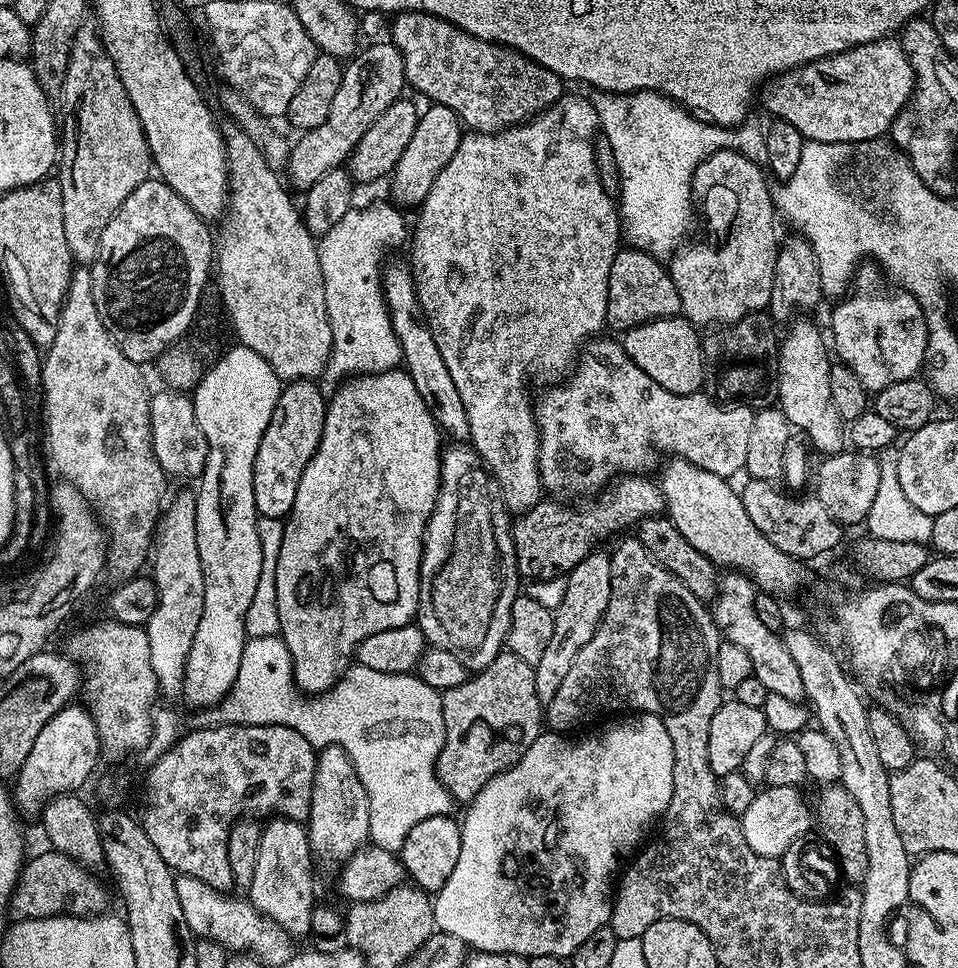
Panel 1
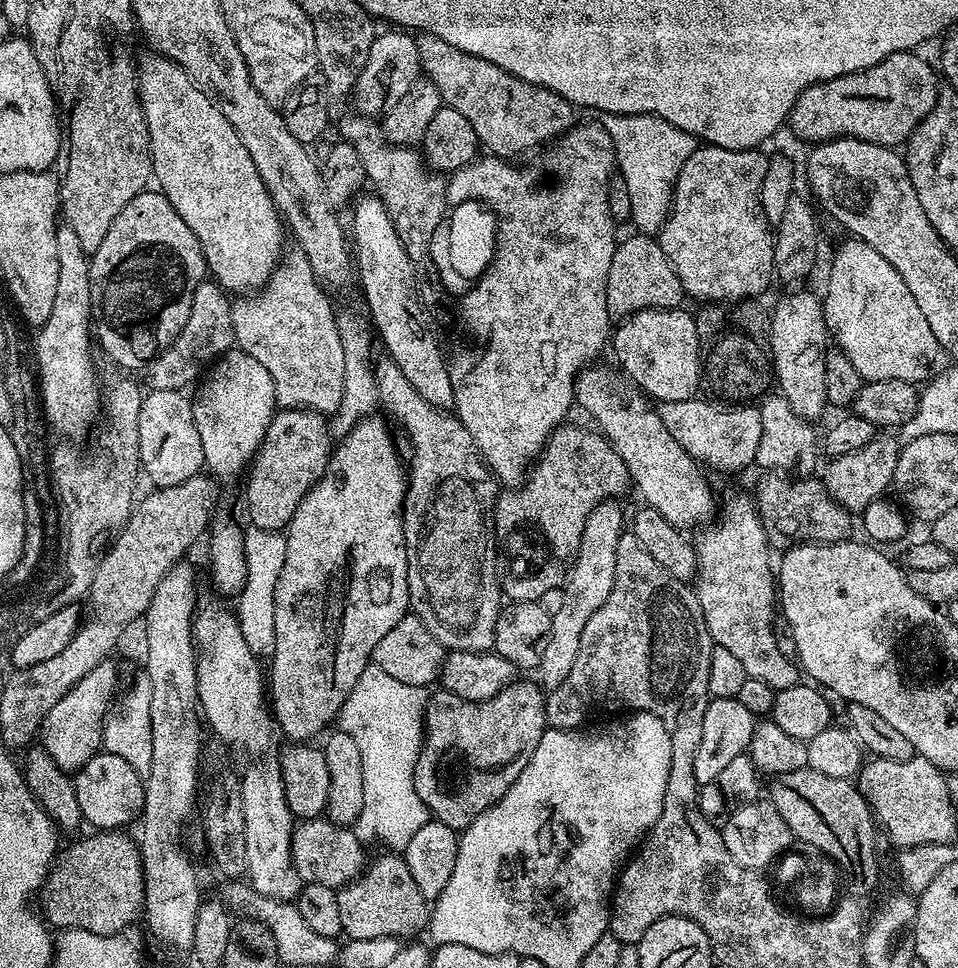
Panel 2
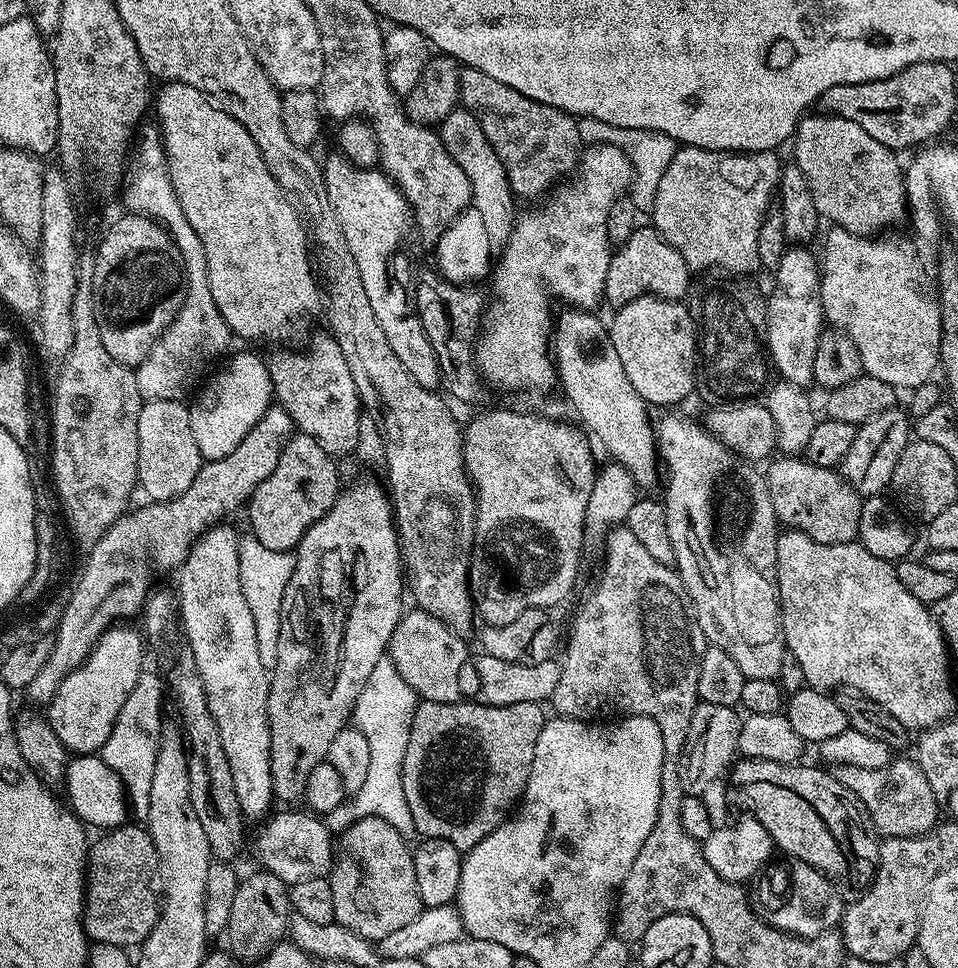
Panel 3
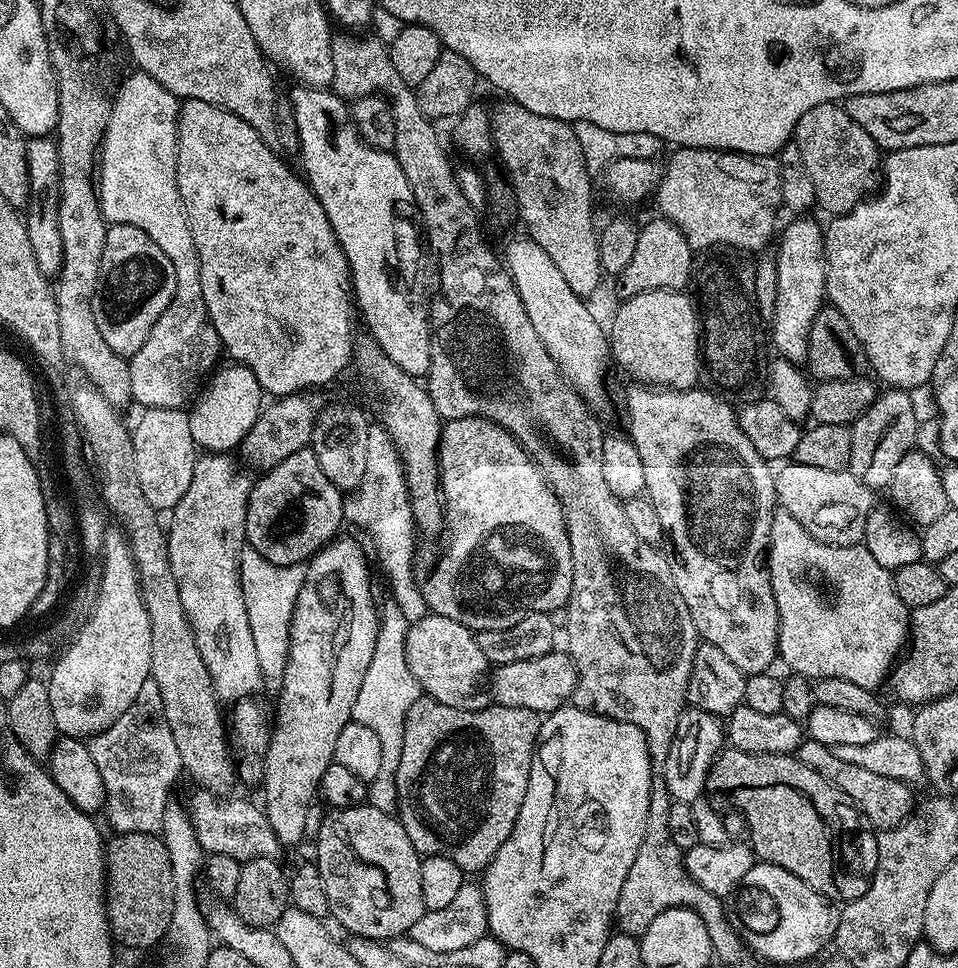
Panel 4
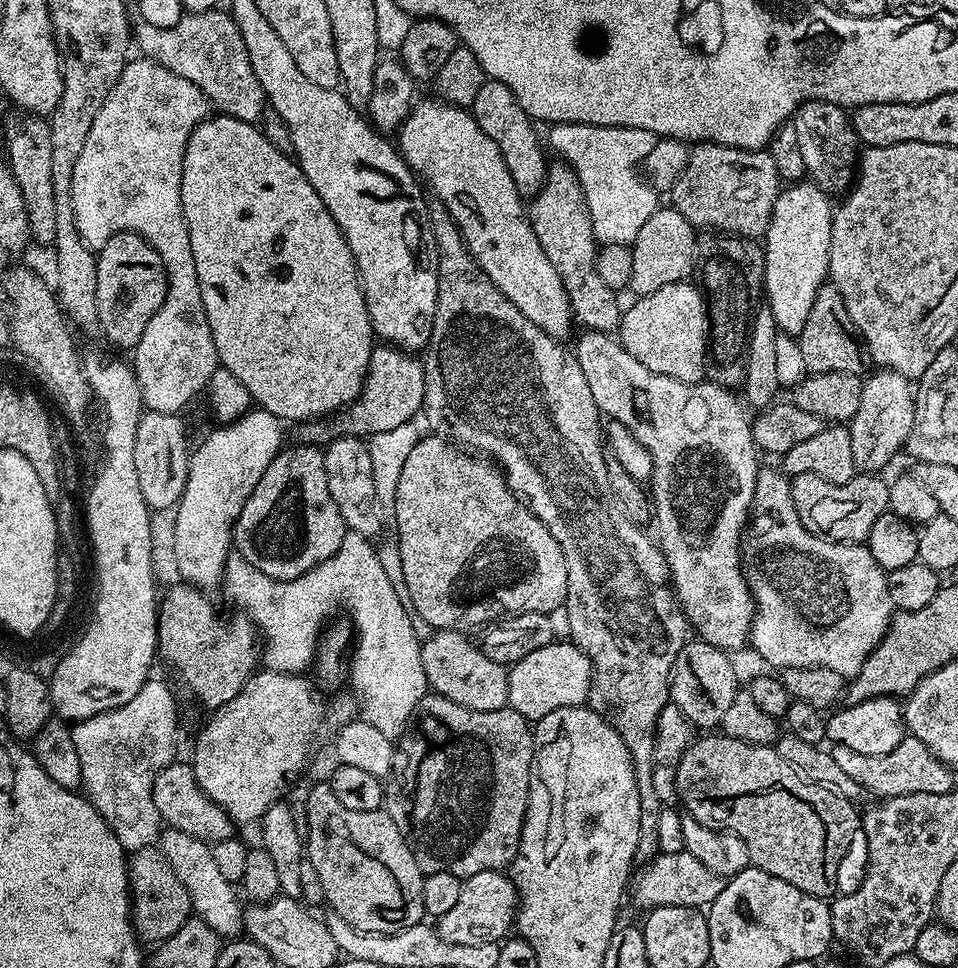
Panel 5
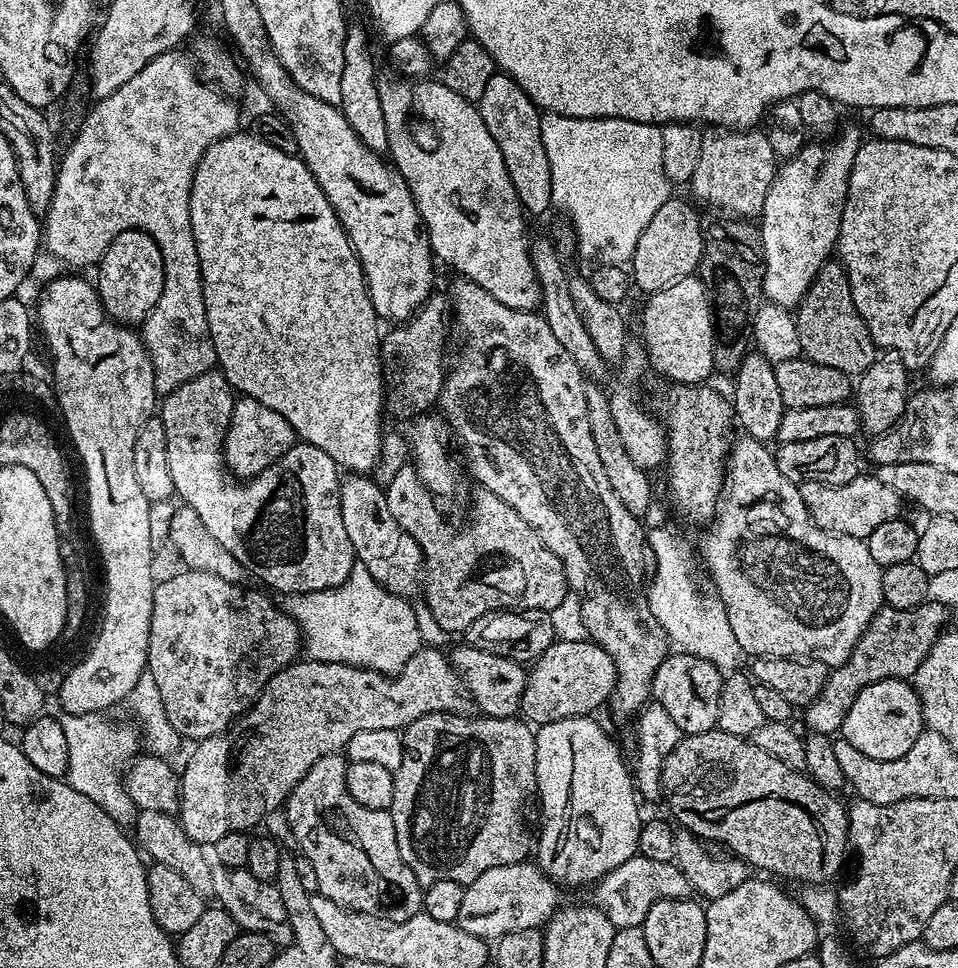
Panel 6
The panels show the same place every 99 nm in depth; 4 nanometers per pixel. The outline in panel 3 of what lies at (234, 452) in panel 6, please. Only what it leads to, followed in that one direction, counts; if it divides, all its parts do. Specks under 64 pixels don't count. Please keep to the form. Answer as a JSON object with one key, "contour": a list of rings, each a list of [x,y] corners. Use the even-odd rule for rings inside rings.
{"contour":[[[220,522],[203,532],[194,542],[194,546],[188,551],[188,557],[178,569],[180,575],[180,592],[178,591],[178,620],[184,623],[184,636],[188,639],[187,651],[191,652],[198,674],[202,678],[202,686],[206,690],[206,702],[210,706],[210,714],[214,714],[214,722],[218,726],[218,734],[222,738],[222,750],[226,750],[226,762],[230,762],[230,774],[234,777],[234,794],[238,794],[238,806],[245,817],[260,816],[264,818],[269,815],[274,795],[272,790],[271,762],[270,762],[270,722],[268,721],[268,681],[270,679],[269,669],[262,666],[258,656],[257,631],[254,630],[253,615],[250,614],[249,604],[242,592],[241,579],[238,574],[238,554],[240,536],[238,532],[228,525],[228,522]]]}

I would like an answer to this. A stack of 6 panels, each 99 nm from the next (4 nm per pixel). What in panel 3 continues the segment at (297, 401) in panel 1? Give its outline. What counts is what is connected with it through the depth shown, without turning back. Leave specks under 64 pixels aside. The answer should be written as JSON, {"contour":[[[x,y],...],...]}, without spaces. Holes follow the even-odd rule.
{"contour":[[[294,434],[288,439],[278,458],[278,466],[274,466],[274,474],[254,490],[246,505],[251,535],[256,536],[266,550],[292,552],[306,530],[310,530],[310,526],[334,506],[342,491],[336,464],[334,457],[326,454],[314,438]]]}

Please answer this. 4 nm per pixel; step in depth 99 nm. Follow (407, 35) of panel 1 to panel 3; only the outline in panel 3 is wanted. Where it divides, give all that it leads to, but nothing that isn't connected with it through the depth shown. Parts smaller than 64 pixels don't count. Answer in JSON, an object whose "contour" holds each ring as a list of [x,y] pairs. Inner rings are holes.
{"contour":[[[467,66],[460,70],[460,104],[467,108],[470,114],[474,114],[474,118],[478,118],[478,126],[482,126],[482,134],[486,134],[490,146],[494,146],[494,154],[498,154],[498,158],[503,162],[508,175],[508,185],[517,197],[525,196],[532,200],[535,196],[542,195],[547,188],[555,189],[561,181],[575,173],[582,147],[580,148],[580,128],[576,125],[579,124],[577,117],[569,112],[534,102],[524,94],[518,94],[518,90],[510,90],[510,86],[494,82],[490,74],[482,74]]]}

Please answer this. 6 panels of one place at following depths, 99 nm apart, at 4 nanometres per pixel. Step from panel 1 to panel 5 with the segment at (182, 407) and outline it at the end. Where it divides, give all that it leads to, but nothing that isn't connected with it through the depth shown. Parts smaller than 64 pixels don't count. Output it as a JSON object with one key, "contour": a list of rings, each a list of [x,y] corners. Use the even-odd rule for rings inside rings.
{"contour":[[[145,411],[138,422],[138,434],[134,434],[134,470],[138,470],[138,487],[142,489],[142,498],[149,509],[176,506],[182,498],[188,473],[190,443],[184,434],[184,424],[177,413],[162,414],[161,412]]]}

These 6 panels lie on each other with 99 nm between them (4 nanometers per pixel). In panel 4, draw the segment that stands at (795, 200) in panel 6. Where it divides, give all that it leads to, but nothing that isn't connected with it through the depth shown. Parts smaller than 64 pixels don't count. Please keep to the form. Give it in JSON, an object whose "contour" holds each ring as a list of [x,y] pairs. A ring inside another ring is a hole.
{"contour":[[[796,218],[793,224],[784,228],[780,245],[774,248],[778,266],[778,296],[774,316],[770,321],[770,340],[776,343],[781,357],[793,362],[808,359],[810,326],[820,308],[826,304],[826,250],[824,249],[824,228],[816,225],[812,218]]]}

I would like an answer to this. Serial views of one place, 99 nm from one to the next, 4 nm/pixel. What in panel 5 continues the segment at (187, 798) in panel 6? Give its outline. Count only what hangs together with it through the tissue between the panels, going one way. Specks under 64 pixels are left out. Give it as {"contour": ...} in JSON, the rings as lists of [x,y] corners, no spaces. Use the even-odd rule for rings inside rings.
{"contour":[[[267,670],[257,671],[255,674],[250,677],[246,683],[242,686],[242,690],[238,690],[238,694],[234,694],[234,698],[230,698],[230,702],[226,702],[220,708],[215,709],[211,713],[212,716],[208,720],[208,725],[200,732],[200,737],[196,740],[196,749],[192,752],[192,757],[190,757],[190,763],[192,766],[192,773],[194,778],[198,782],[198,786],[206,795],[211,798],[222,809],[228,817],[234,821],[237,825],[248,824],[251,820],[254,822],[259,821],[261,816],[265,811],[272,805],[275,805],[277,801],[281,798],[280,791],[288,784],[288,779],[291,776],[296,776],[304,767],[308,764],[308,759],[312,756],[312,751],[323,742],[324,739],[335,737],[337,731],[343,727],[344,724],[349,724],[353,718],[357,715],[358,704],[351,695],[348,696],[336,696],[332,700],[332,708],[330,705],[324,701],[325,693],[321,691],[319,687],[311,679],[307,680],[306,677],[300,676],[301,674],[293,674],[291,672],[270,672]]]}

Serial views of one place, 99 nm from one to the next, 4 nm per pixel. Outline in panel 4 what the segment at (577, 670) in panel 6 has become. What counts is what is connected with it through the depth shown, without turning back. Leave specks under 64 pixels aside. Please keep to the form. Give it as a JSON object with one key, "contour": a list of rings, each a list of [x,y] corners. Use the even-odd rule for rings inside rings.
{"contour":[[[564,650],[547,652],[542,654],[542,658],[526,658],[526,662],[499,665],[491,676],[490,696],[495,703],[537,714],[547,714],[555,708],[565,707],[576,688],[576,667],[572,657]]]}

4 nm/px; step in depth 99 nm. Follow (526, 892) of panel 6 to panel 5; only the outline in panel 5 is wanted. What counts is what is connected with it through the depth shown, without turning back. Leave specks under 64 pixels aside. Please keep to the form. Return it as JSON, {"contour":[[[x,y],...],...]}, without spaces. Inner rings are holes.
{"contour":[[[500,870],[474,874],[463,881],[458,902],[447,914],[438,917],[434,927],[446,942],[455,942],[457,946],[482,946],[482,942],[494,944],[509,935],[517,907],[518,893],[511,875]]]}

